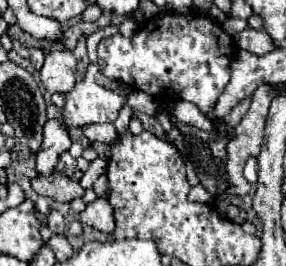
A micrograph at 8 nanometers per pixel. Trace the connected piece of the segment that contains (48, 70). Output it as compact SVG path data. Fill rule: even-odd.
M52 51L40 69L48 93L68 93L76 85L76 59L72 51Z

